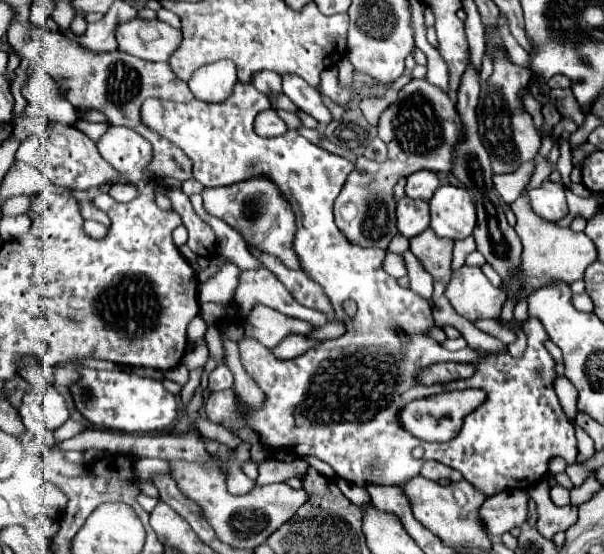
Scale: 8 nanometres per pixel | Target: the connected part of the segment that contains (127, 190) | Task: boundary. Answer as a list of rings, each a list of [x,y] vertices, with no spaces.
[[[113,184],[108,193],[112,198],[121,203],[127,203],[139,195],[136,187],[128,184]]]

